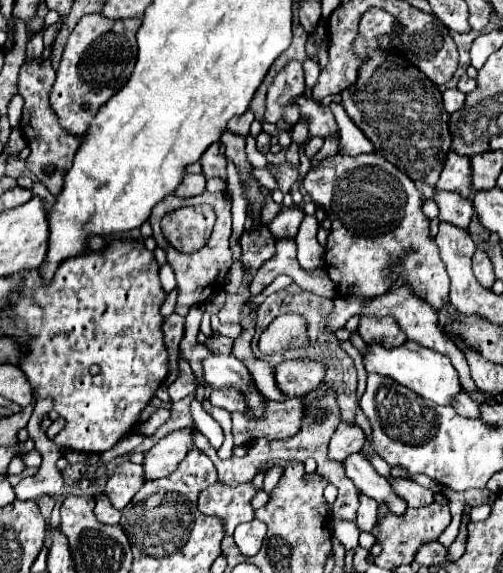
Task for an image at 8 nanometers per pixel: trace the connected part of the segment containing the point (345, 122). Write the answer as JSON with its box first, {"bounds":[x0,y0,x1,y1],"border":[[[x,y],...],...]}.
{"bounds":[330,103,374,157],"border":[[[338,103],[330,105],[338,117],[338,127],[342,127],[342,137],[340,137],[340,153],[356,157],[360,153],[374,153],[372,141],[352,123],[352,119],[346,115],[344,107]]]}

